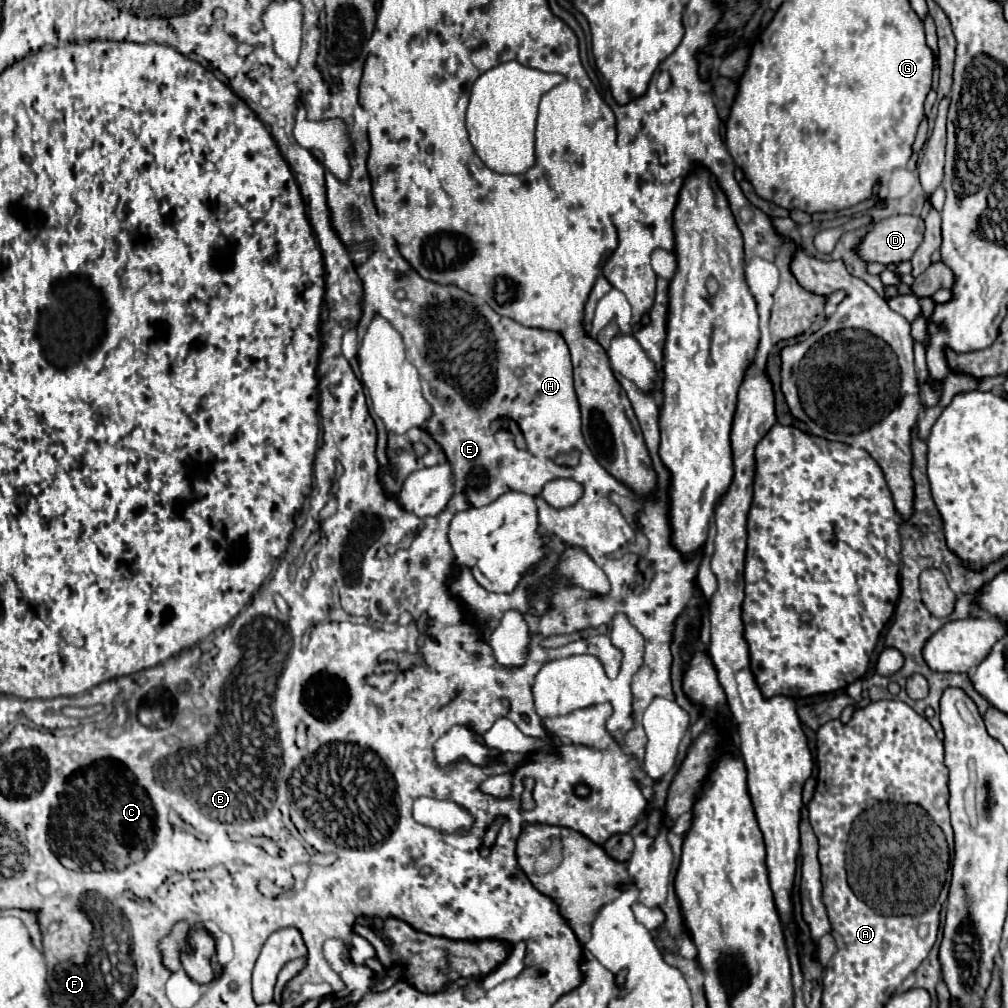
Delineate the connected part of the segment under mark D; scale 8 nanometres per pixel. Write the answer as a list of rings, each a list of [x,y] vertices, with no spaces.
[[[892,216],[874,224],[874,228],[866,234],[864,242],[860,244],[858,254],[866,262],[880,262],[884,266],[900,264],[912,258],[922,240],[924,240],[924,220],[920,216]]]

